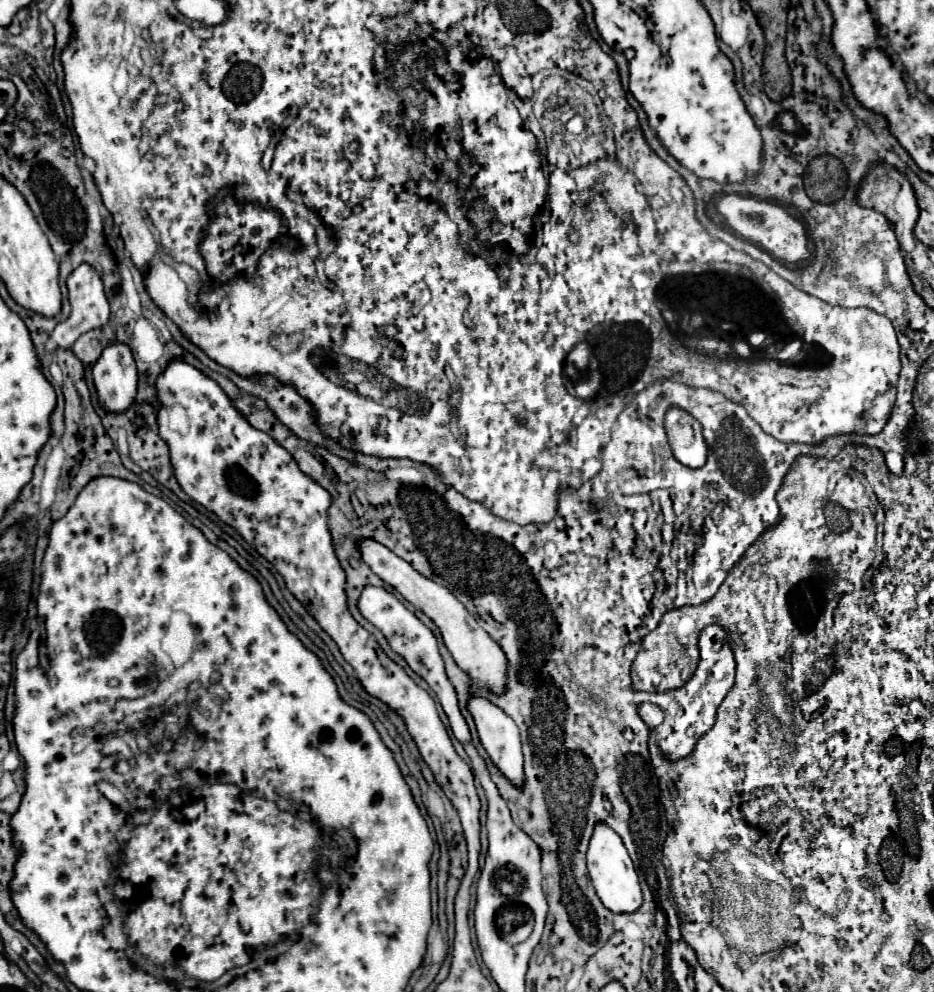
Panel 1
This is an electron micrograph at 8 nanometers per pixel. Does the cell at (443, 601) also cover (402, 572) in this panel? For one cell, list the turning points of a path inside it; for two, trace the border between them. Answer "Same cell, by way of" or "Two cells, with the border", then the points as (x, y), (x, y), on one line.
Same cell, by way of (423, 586)

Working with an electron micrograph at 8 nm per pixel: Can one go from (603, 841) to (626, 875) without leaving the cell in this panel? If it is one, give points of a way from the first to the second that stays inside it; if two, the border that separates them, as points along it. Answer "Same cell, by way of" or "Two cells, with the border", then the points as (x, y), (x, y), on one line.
Same cell, by way of (625, 876)

